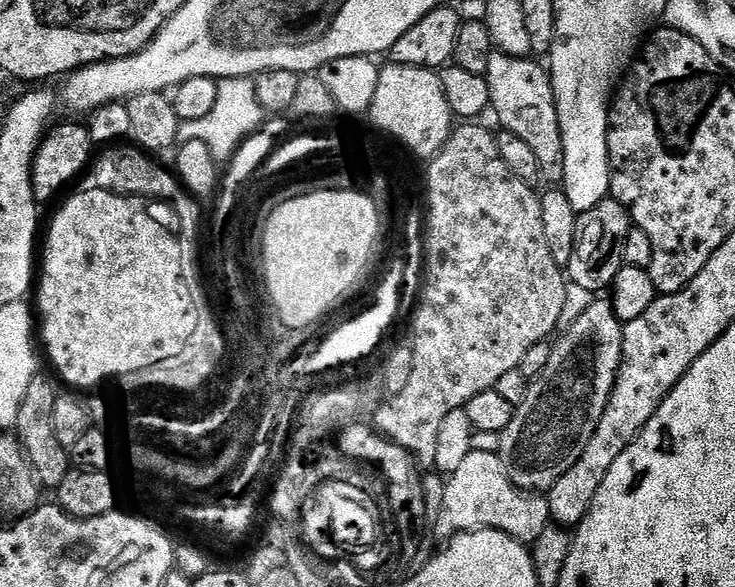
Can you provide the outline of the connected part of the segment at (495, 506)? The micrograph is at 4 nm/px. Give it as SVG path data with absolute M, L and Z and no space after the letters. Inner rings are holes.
M473 450L466 454L462 466L447 477L444 497L440 500L440 513L436 516L436 536L440 542L447 542L460 532L473 532L489 528L512 536L519 544L530 546L542 535L552 519L548 497L544 494L524 492L510 482L500 465L495 451Z

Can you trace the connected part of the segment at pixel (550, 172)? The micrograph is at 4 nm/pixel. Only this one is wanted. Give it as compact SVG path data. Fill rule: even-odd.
M493 51L492 57L490 58L490 66L488 67L488 85L490 86L490 108L496 116L500 119L500 128L503 131L509 132L510 134L518 134L518 138L522 138L522 142L526 142L530 145L530 151L538 157L538 166L540 167L540 175L545 181L549 180L549 185L560 186L564 183L564 151L562 150L562 130L560 129L560 123L558 122L558 106L556 105L556 99L554 98L554 86L552 85L552 78L547 67L544 68L540 64L541 61L536 58L514 58L513 56L507 56L501 52Z

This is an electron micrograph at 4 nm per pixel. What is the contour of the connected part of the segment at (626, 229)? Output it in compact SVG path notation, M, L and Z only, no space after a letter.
M611 198L607 200L603 200L602 202L598 202L598 206L593 206L590 210L586 210L585 212L579 213L576 217L576 229L574 230L574 254L570 254L570 262L566 265L566 276L569 281L573 285L577 284L578 287L581 288L584 292L596 292L592 294L600 294L603 290L611 289L612 283L614 282L614 278L618 274L618 270L622 267L625 267L625 262L623 258L623 251L626 249L626 238L627 235L630 234L632 228L634 227L632 219L630 218L630 214L626 210L626 206L622 206L617 202L617 200L613 200Z

